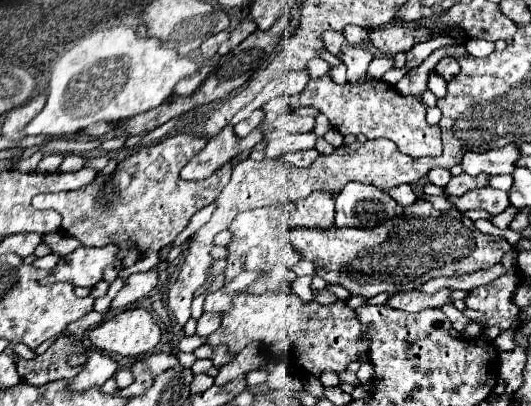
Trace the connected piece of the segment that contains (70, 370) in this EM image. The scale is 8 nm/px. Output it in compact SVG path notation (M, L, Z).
M58 336L44 354L32 360L18 358L16 370L24 382L34 386L42 386L58 378L74 378L78 372L82 372L84 366L70 366L68 356L82 354L84 350L86 348L82 340L76 340L74 336Z

